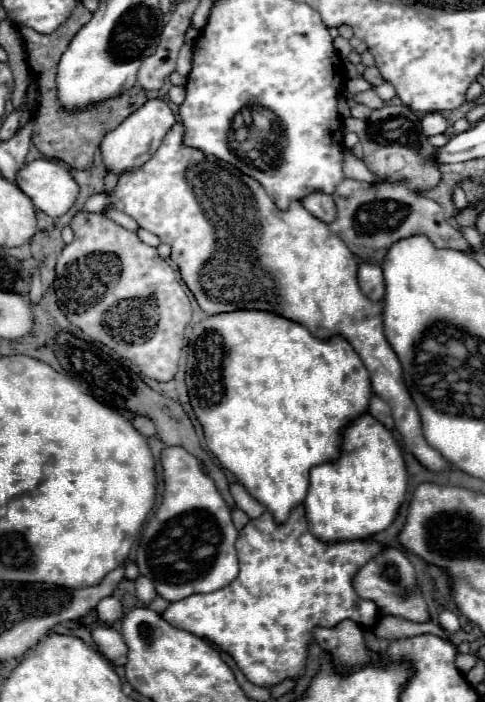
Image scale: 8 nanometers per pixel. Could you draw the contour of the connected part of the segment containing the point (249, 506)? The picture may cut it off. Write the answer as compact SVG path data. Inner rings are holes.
M231 483L231 495L233 495L237 507L243 509L251 519L259 517L259 515L265 511L263 505L261 505L259 501L255 501L255 499L245 491L245 487L243 487L241 483Z

